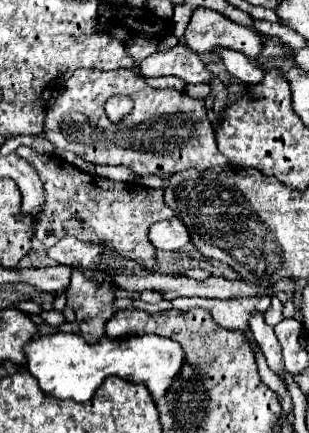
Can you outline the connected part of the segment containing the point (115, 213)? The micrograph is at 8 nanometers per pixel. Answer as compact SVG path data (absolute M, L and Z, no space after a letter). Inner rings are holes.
M20 146L16 154L24 156L44 182L46 202L36 222L36 238L46 248L54 246L64 236L74 236L82 242L102 244L106 252L116 252L124 258L136 260L150 272L156 270L156 248L146 240L146 230L150 224L174 216L174 210L162 200L162 190L146 188L136 182L112 182L96 174L86 174L58 156L38 154L26 146Z

